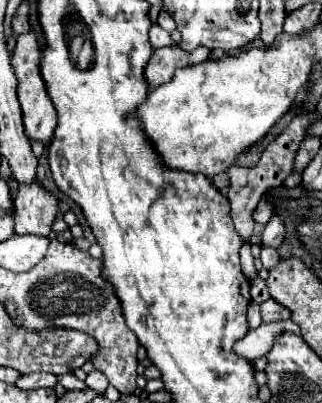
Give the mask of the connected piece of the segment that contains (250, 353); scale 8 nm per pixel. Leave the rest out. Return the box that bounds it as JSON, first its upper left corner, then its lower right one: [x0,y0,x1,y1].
[234,320,300,360]

